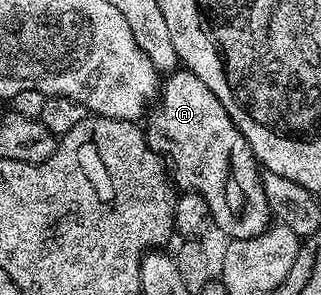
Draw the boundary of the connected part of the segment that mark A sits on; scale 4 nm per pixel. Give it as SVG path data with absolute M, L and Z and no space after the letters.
M180 67L163 78L158 94L158 104L147 118L146 136L148 145L159 153L165 162L170 163L170 177L173 182L180 181L179 188L198 193L206 203L211 224L225 233L225 238L237 241L257 237L270 225L270 214L260 181L261 170L256 156L246 143L242 131L226 115L226 107L218 103L218 95L198 79L189 69Z

